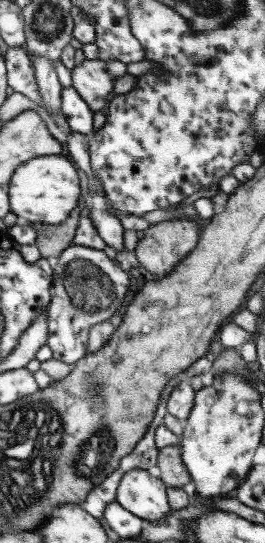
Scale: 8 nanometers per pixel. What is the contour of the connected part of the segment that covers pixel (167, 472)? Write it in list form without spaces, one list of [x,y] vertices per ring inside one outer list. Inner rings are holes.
[[[181,444],[163,448],[159,454],[160,477],[167,483],[168,487],[181,488],[193,481],[192,474],[188,471],[183,460]]]

